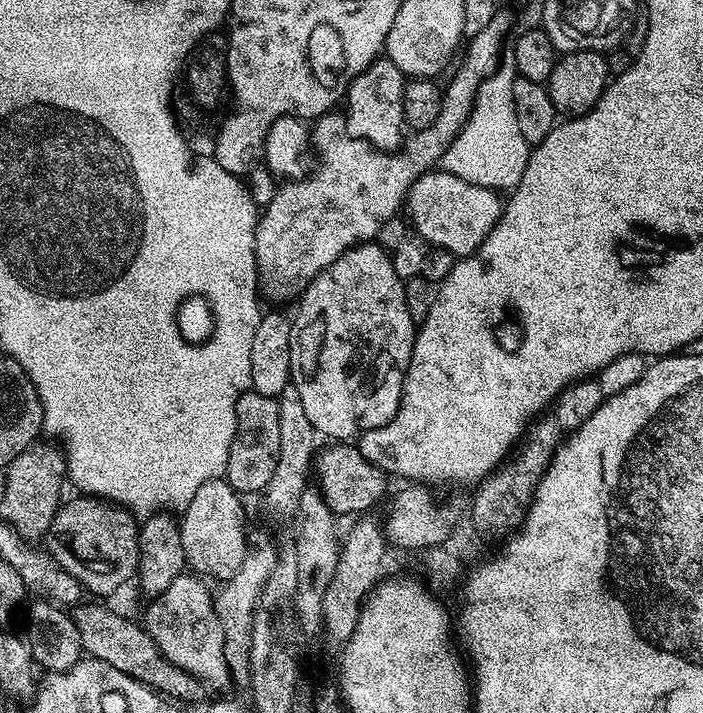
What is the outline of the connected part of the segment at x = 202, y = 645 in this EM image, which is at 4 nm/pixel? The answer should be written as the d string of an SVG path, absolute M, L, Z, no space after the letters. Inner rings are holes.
M183 572L160 595L151 599L142 620L167 662L220 690L231 689L229 668L224 660L224 633L215 614L211 589L197 575Z

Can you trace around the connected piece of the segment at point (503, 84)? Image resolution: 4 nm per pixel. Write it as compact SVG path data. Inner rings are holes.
M506 62L484 80L463 130L441 156L443 171L493 190L513 189L521 180L531 149L518 128L514 112L513 86L516 77L515 65Z

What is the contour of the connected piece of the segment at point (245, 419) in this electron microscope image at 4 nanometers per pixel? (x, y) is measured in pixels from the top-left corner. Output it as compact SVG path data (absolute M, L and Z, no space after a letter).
M243 392L236 403L236 429L234 442L230 442L230 458L224 471L228 484L239 494L263 493L264 487L274 478L274 466L278 466L278 454L282 446L282 434L278 430L277 397Z

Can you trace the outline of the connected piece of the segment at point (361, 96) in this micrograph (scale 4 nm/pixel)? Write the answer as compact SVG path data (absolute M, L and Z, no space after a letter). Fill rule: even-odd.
M377 58L372 64L359 72L346 89L348 112L346 119L348 131L353 136L369 140L381 150L396 150L401 147L402 137L406 132L404 122L404 90L406 77L394 62L387 58ZM400 135L401 140L400 140Z

